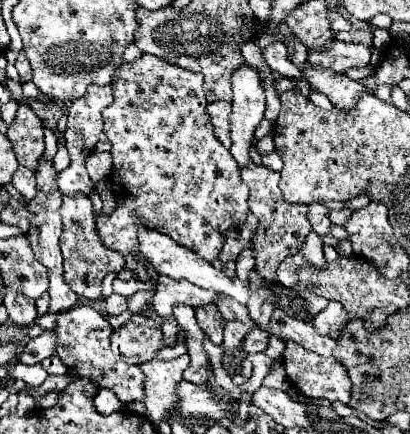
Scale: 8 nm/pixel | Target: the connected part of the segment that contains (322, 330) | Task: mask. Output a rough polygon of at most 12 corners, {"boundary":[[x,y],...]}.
{"boundary":[[336,301],[314,317],[316,333],[328,335],[348,321]]}

